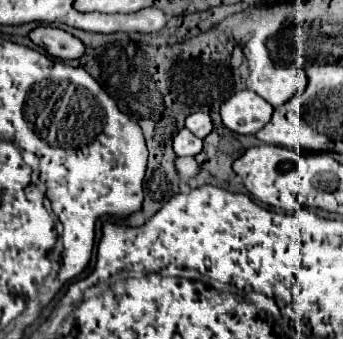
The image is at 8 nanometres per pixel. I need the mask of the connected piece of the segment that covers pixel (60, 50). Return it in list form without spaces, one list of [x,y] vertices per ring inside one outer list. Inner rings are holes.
[[[37,26],[29,32],[29,38],[33,40],[35,46],[43,48],[49,56],[61,58],[61,60],[73,60],[73,58],[83,56],[85,52],[83,42],[61,28]]]

